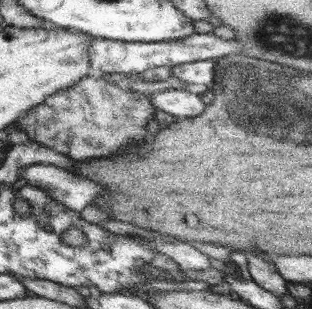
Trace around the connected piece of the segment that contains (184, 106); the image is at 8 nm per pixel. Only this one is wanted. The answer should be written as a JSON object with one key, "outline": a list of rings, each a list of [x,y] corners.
{"outline":[[[169,89],[151,93],[149,97],[155,108],[175,116],[176,119],[199,116],[206,107],[200,92]]]}

